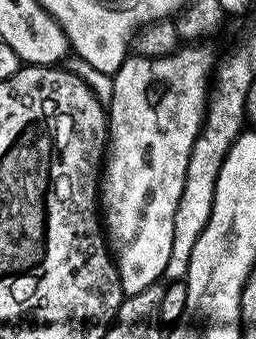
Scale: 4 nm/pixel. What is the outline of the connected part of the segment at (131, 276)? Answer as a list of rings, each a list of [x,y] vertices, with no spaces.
[[[189,43],[166,57],[130,55],[112,74],[113,94],[107,102],[107,160],[99,178],[99,209],[125,297],[158,284],[165,277],[167,259],[171,259],[175,211],[183,195],[191,151],[205,123],[211,78],[215,73],[213,53],[207,46]]]

